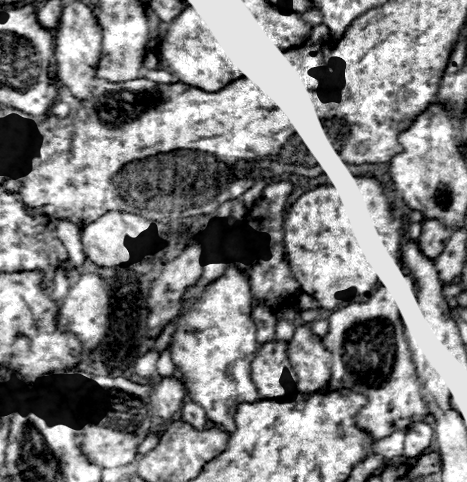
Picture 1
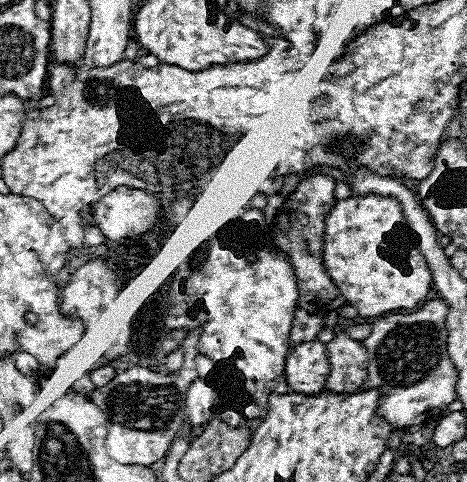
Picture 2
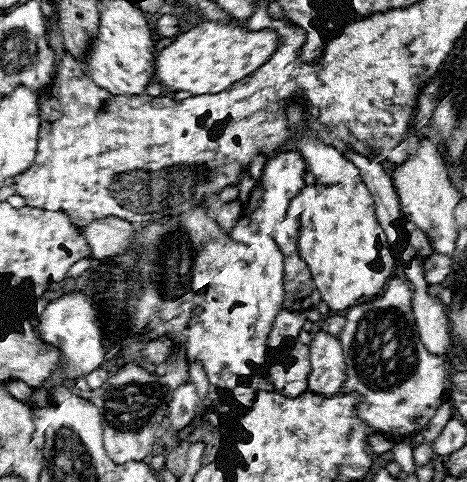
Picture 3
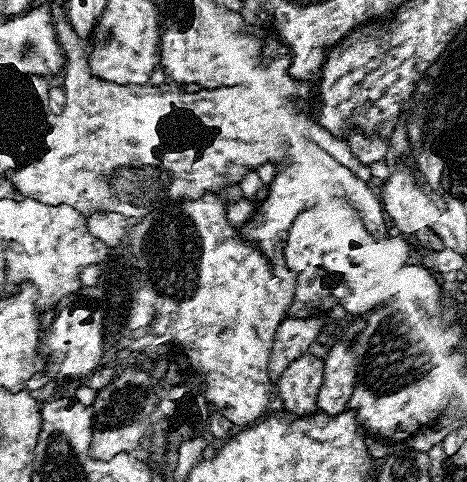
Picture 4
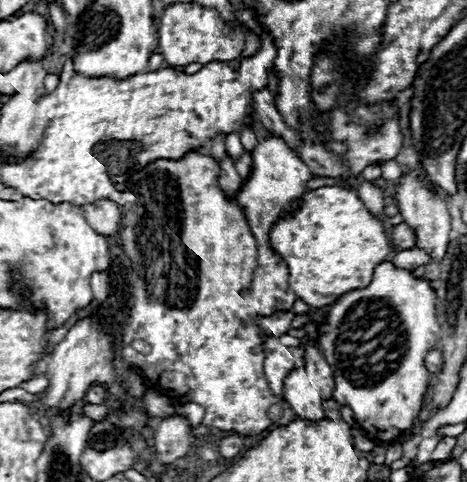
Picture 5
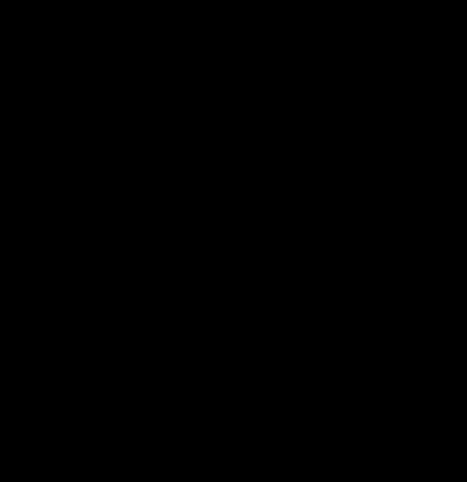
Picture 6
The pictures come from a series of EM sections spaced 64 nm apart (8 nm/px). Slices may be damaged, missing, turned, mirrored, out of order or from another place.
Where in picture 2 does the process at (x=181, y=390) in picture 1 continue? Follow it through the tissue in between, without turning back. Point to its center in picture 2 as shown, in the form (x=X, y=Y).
(x=201, y=401)

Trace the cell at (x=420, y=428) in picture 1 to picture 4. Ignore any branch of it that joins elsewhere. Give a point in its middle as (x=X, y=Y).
(x=454, y=441)

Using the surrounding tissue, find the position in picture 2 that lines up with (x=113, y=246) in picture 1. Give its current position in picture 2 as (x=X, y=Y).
(x=128, y=220)

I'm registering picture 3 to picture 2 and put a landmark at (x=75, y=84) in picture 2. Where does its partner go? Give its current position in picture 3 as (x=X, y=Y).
(x=89, y=99)

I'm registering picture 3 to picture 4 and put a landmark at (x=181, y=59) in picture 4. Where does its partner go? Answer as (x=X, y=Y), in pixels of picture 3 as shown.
(x=176, y=73)

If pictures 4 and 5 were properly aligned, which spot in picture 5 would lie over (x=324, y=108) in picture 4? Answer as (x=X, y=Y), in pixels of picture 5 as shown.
(x=314, y=97)

